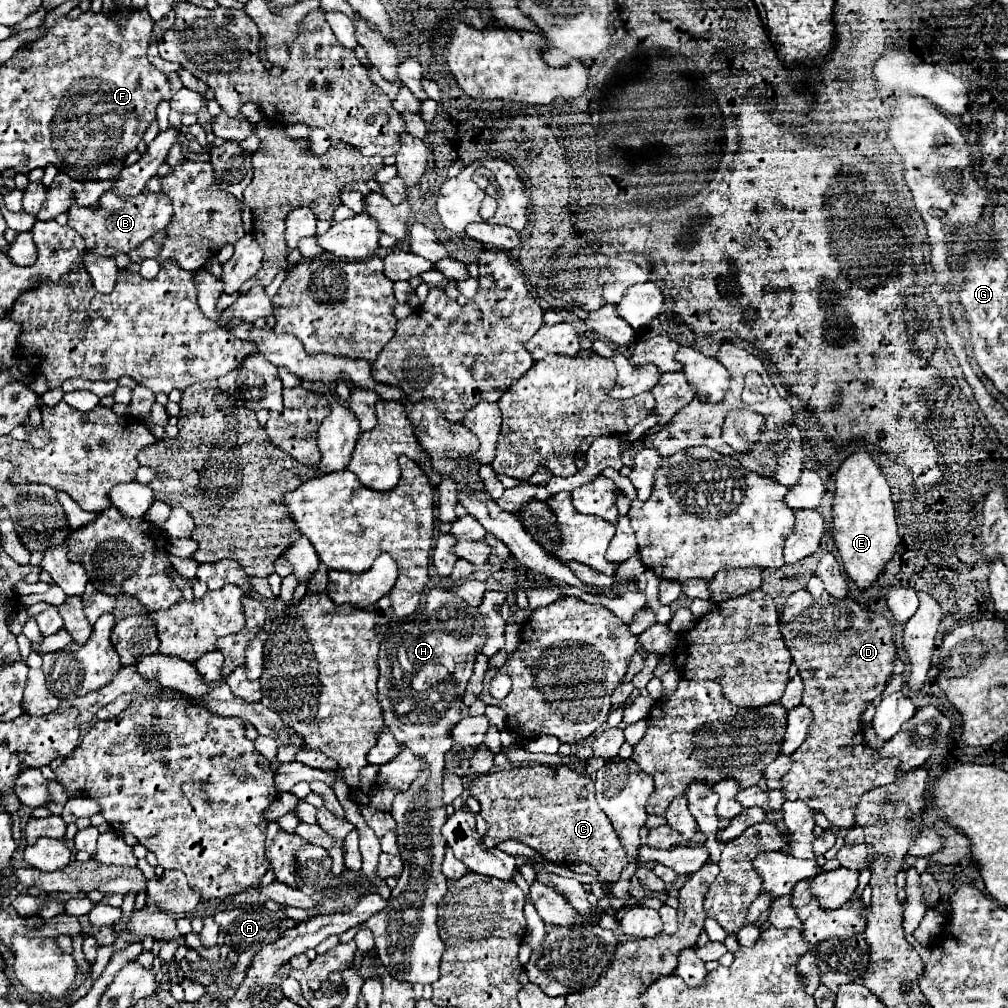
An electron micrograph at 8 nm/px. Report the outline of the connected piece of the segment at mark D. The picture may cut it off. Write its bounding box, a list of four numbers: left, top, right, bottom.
[779,590,899,828]

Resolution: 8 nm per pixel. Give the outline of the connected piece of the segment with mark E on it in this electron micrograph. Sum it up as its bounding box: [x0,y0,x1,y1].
[833,452,901,590]

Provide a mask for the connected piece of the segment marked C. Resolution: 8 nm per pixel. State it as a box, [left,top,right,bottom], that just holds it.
[469,764,629,882]

